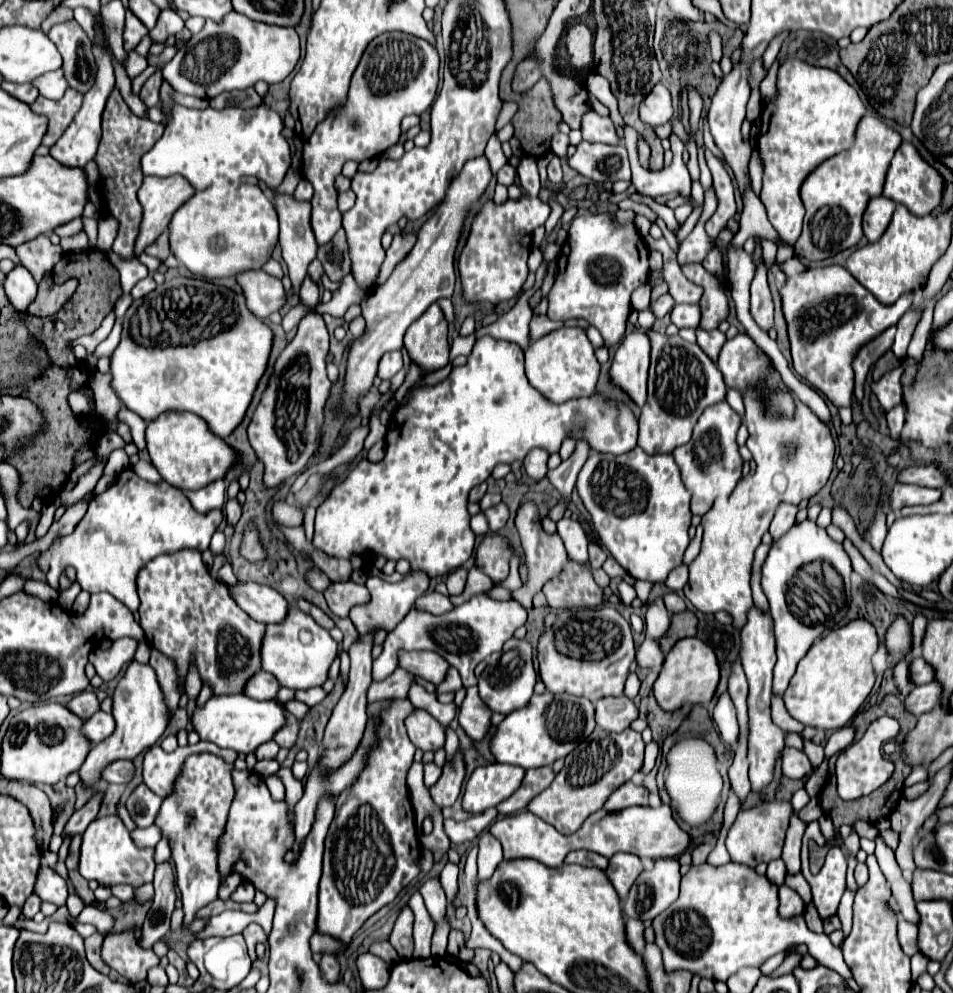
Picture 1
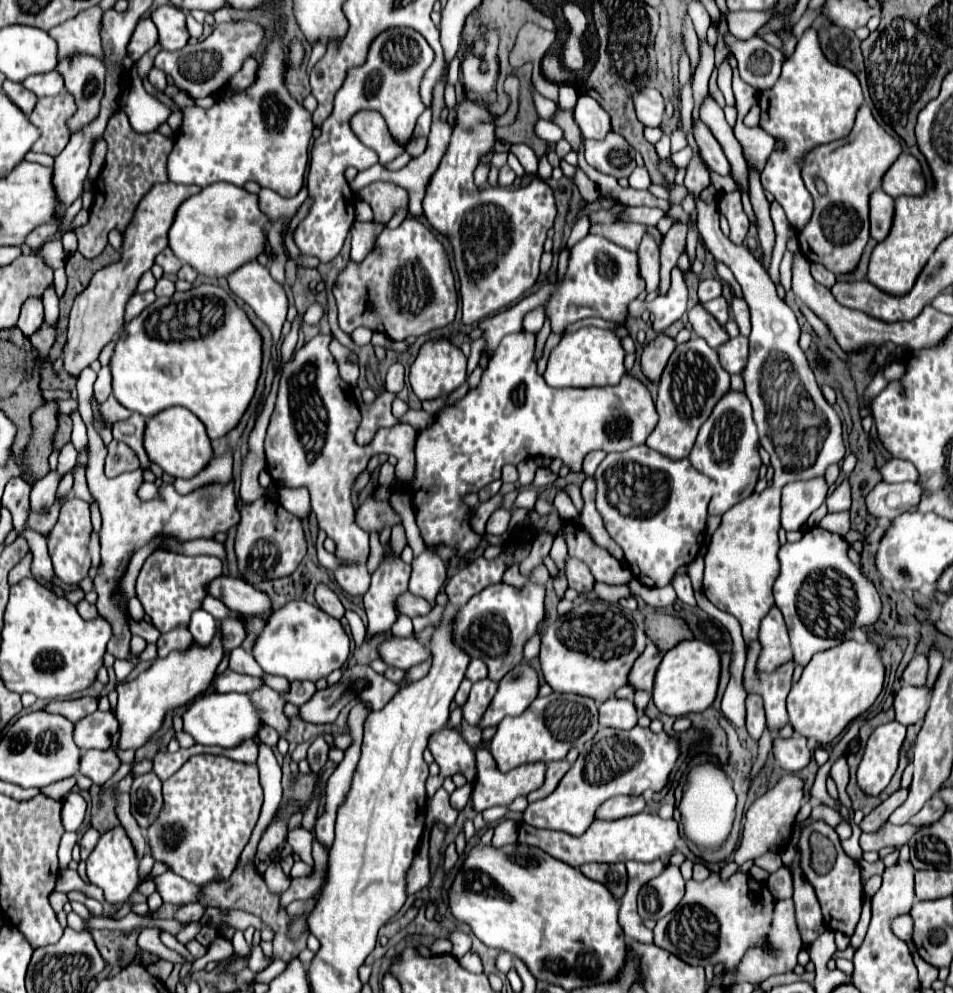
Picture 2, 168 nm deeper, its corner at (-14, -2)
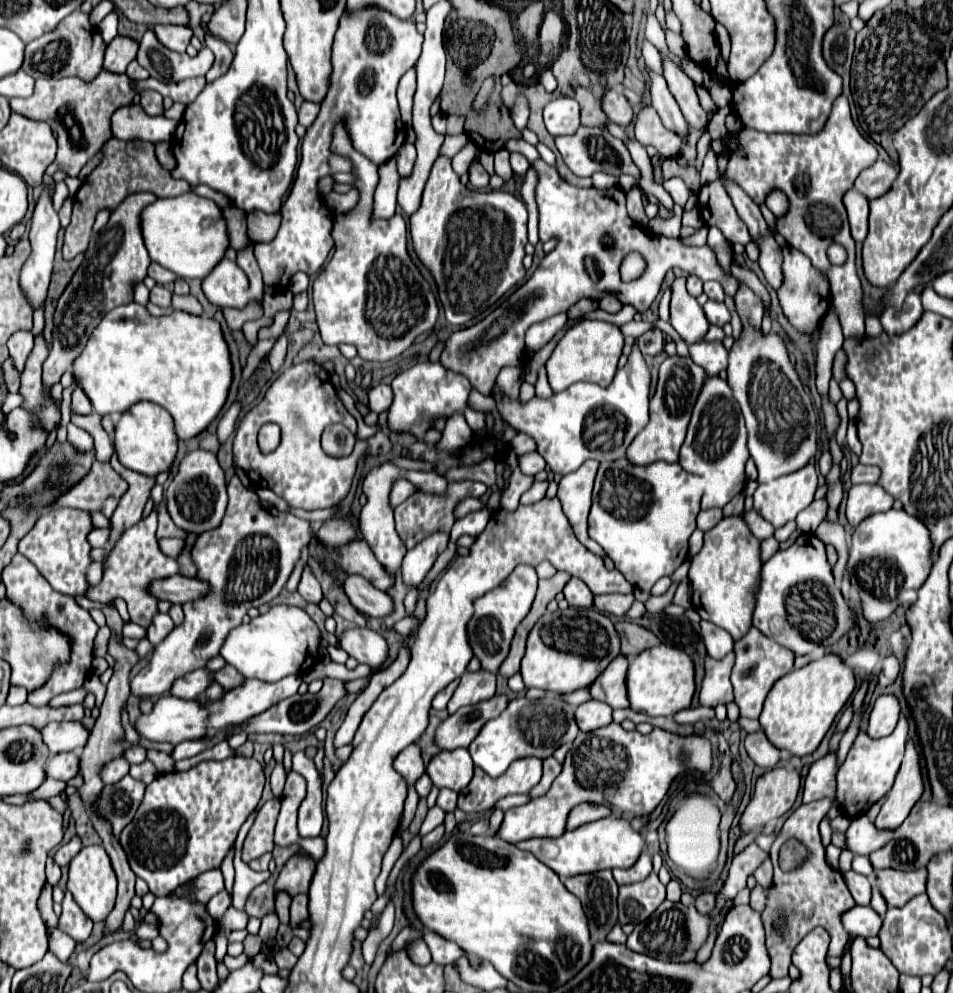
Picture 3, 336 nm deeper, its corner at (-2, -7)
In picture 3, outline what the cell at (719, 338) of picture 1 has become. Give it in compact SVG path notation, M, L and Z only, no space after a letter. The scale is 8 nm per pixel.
M678 277L672 283L672 301L670 301L670 323L676 333L688 343L694 345L704 339L710 323L698 301L686 291L686 277Z

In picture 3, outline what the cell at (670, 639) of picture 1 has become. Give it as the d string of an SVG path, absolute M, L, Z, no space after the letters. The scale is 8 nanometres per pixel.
M616 621L616 629L622 635L622 653L628 657L636 657L642 653L642 649L650 649L660 643L650 629L630 621Z

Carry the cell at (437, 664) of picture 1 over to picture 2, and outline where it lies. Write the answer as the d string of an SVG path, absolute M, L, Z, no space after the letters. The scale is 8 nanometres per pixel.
M388 634L384 642L378 646L378 654L388 666L394 666L400 670L408 670L422 660L430 660L430 650L422 646L418 640L398 638L392 634Z

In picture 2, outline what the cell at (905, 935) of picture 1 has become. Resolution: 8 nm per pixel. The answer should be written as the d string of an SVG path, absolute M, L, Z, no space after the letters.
M902 914L902 916L896 916L892 922L890 922L890 928L892 928L892 932L900 938L900 940L904 940L904 942L912 942L912 920L910 920L910 916L908 914Z

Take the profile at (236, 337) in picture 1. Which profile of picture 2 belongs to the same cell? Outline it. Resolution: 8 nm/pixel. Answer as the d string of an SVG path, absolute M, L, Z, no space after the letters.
M202 284L190 292L176 292L170 298L158 298L136 318L124 324L110 358L112 394L124 408L146 418L170 406L184 406L204 424L210 440L214 440L232 430L246 412L256 390L260 364L262 338L250 324L244 310L236 306L226 290L212 284Z

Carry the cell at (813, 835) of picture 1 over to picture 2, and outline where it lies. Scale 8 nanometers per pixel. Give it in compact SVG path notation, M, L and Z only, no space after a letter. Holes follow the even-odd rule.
M822 820L810 822L806 828L802 828L802 832L800 832L800 840L798 840L798 846L796 846L796 848L804 854L804 858L808 858L808 860L806 860L806 864L802 866L802 872L804 872L804 878L808 880L808 884L814 888L814 892L816 892L816 896L818 896L818 902L820 902L820 906L822 906L822 914L824 914L824 924L826 924L826 928L828 928L828 930L834 930L834 932L842 932L842 934L846 934L846 936L852 936L852 934L854 934L854 928L856 928L856 922L858 922L858 918L860 918L860 910L862 910L862 880L860 880L860 866L858 866L858 862L856 862L856 860L852 860L852 858L850 858L850 856L842 850L842 846L840 846L840 838L838 838L836 830L834 830L832 826L828 826L826 822L822 822ZM812 830L818 830L820 834L824 834L826 838L830 838L830 840L836 844L838 858L836 858L836 862L834 862L832 870L830 870L828 874L824 874L824 876L818 876L818 874L810 868L810 864L808 864L808 860L810 860L808 836L810 836L810 832L812 832Z

